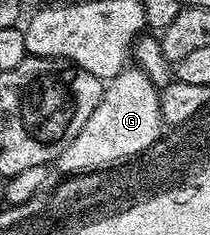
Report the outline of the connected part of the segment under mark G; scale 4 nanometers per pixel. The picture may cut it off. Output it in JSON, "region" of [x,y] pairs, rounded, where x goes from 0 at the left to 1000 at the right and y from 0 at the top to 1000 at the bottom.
{"region":[[[610,285],[510,349],[467,455],[448,455],[448,489],[410,506],[410,540],[390,540],[352,609],[267,668],[257,702],[305,745],[514,728],[552,668],[586,689],[643,677],[767,579],[762,383],[700,315],[648,285]]]}

